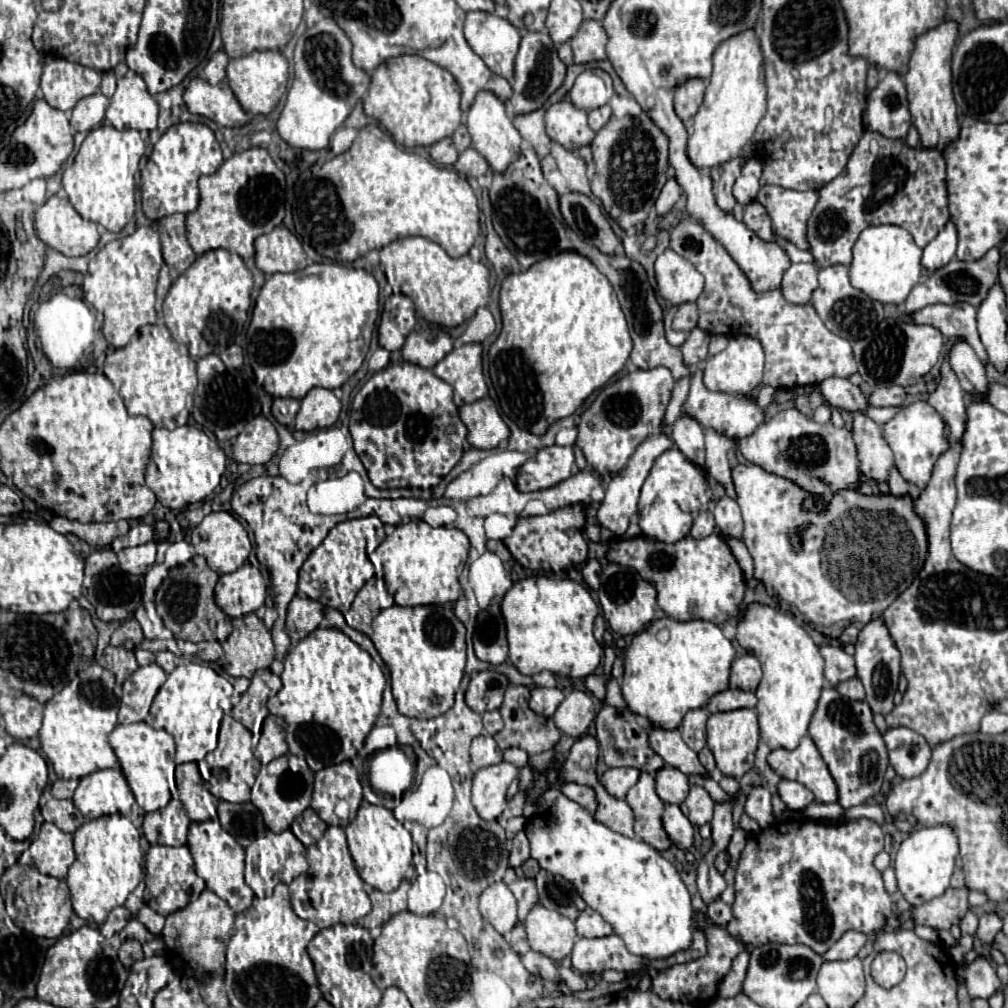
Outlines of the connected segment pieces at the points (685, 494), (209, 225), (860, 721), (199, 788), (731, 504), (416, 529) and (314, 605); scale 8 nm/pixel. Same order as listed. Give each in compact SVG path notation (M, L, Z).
M667 449L657 457L653 469L649 471L639 497L639 527L645 537L663 543L677 543L689 535L689 529L699 515L701 505L709 503L711 489L707 485L705 473L693 465L679 449Z
M253 147L243 153L235 153L231 159L227 159L213 175L203 175L199 179L199 191L201 201L199 207L187 215L187 239L189 245L197 255L203 255L211 249L227 249L231 253L237 253L243 259L249 259L255 255L253 241L259 235L271 233L277 225L281 225L285 215L285 175L275 165L275 161L269 157L269 153L263 147Z
M825 687L817 705L817 713L813 715L813 721L809 725L809 735L815 741L839 787L841 807L847 809L853 805L861 805L881 791L889 759L883 737L877 731L873 713L865 701L851 701L847 697L841 697L835 687Z
M183 763L175 769L179 799L191 821L217 819L217 799L203 785L197 763Z
M721 497L713 513L715 513L715 523L721 533L735 539L743 539L743 519L741 519L741 511L735 499Z
M413 519L405 525L397 525L395 533L385 537L385 541L368 557L375 571L383 571L387 591L395 597L397 605L443 605L453 603L462 596L459 575L465 567L469 555L469 539L465 533L453 527L431 527L421 519Z
M295 595L287 609L287 635L293 643L305 639L315 631L323 619L325 607L319 601L313 601L305 595Z

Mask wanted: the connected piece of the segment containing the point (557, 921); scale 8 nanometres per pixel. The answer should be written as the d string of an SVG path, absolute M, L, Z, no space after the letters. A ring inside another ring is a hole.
M535 905L525 919L527 941L533 951L547 955L549 959L561 963L571 955L571 949L577 941L575 923L561 913Z

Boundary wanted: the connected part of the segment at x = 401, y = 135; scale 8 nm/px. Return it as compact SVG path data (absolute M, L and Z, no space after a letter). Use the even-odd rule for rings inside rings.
M401 55L381 63L377 67L377 73L371 75L369 93L363 99L363 107L365 107L365 115L377 119L393 135L397 145L411 149L411 147L427 147L445 137L451 137L463 121L463 111L459 107L459 101L461 101L461 89L455 77L447 69L417 55Z

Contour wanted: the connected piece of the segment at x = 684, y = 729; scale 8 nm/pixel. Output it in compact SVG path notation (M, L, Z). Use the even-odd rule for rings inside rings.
M693 709L685 715L679 731L683 735L683 741L693 749L693 751L701 751L707 741L707 733L705 733L705 725L707 725L707 719L709 719L709 713L705 709Z

